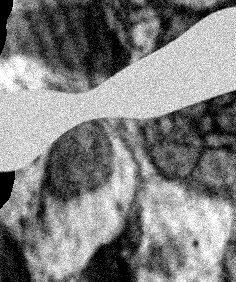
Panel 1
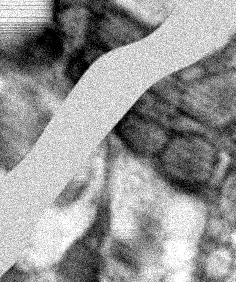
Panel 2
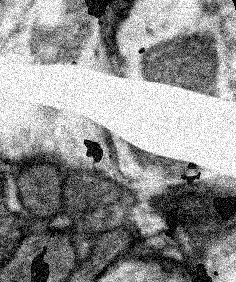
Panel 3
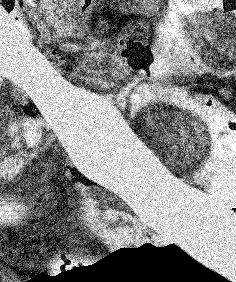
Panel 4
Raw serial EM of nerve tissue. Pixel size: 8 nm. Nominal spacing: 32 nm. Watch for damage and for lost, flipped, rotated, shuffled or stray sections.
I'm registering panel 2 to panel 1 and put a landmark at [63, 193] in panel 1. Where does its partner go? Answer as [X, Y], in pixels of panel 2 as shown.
[5, 164]

